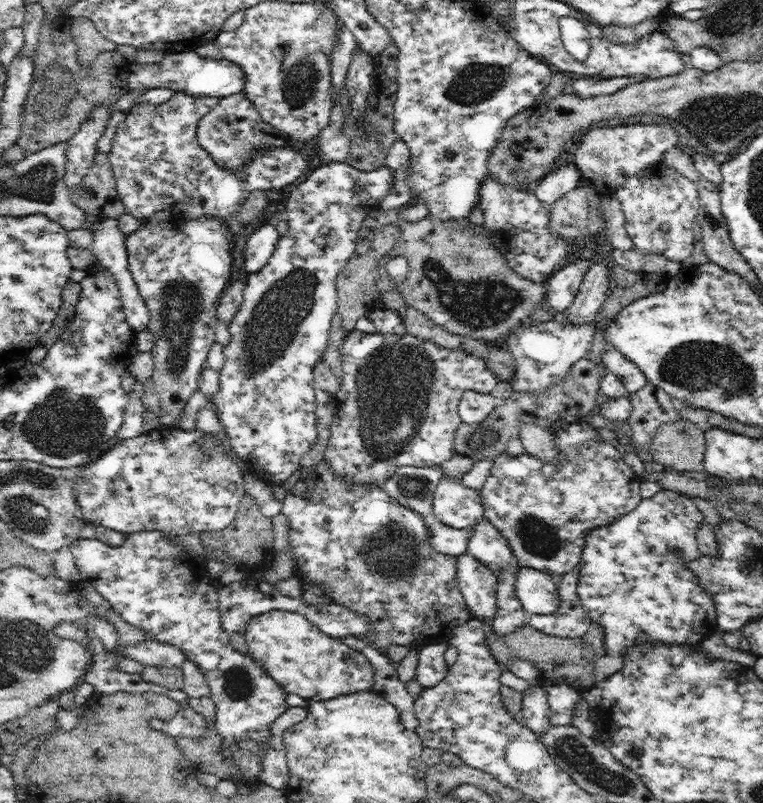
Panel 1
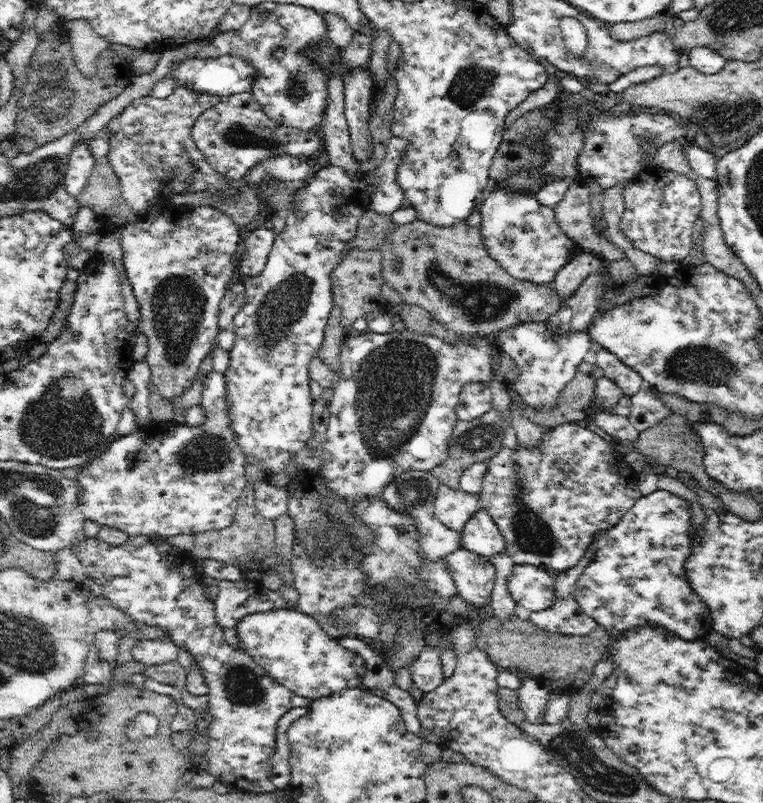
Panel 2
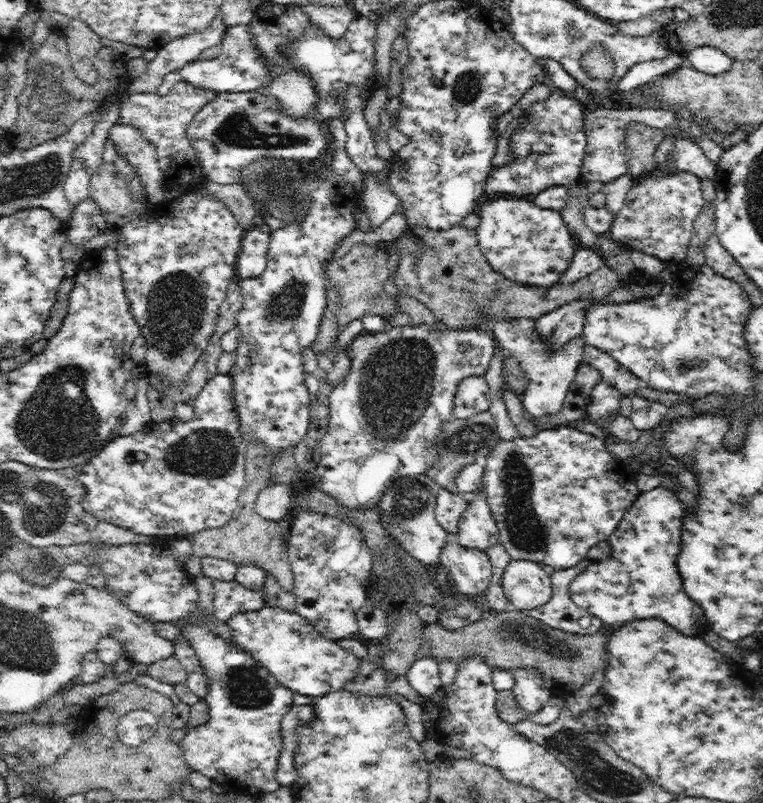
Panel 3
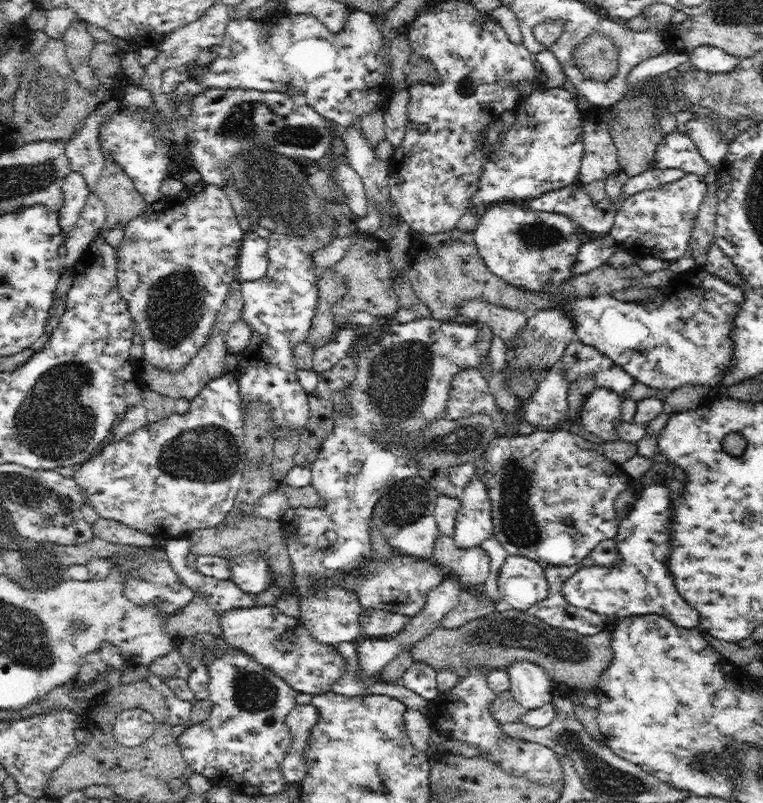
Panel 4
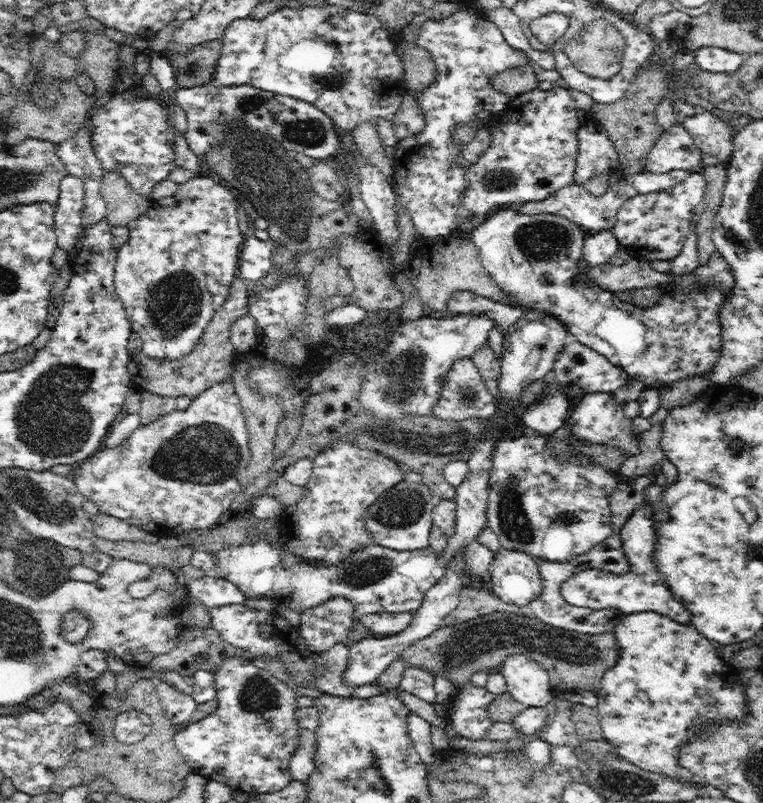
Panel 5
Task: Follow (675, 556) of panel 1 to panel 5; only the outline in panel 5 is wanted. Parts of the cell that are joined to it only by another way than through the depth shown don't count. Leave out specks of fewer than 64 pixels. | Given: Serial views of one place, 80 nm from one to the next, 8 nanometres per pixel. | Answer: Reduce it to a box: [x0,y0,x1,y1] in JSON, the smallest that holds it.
[561,482,691,625]

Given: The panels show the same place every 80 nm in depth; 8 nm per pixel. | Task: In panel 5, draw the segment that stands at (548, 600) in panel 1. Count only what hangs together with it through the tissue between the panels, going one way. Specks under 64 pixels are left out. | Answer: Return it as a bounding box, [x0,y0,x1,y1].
[490,548,542,605]

